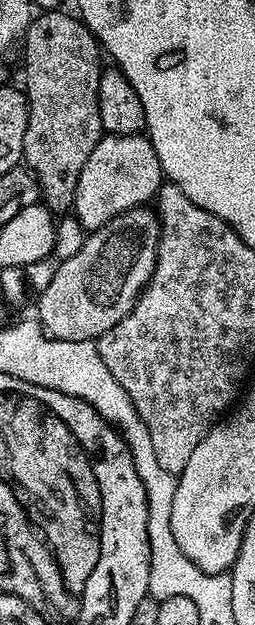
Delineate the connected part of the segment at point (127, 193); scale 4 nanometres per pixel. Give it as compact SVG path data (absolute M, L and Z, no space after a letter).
M140 133L134 136L101 136L79 173L72 208L73 216L84 230L92 232L127 210L149 204L159 193L163 183L161 163L147 136Z

